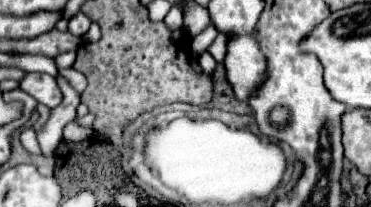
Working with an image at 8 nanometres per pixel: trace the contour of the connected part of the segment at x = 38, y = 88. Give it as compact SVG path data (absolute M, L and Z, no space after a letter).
M26 74L20 80L20 88L24 92L28 92L32 98L36 98L38 102L46 104L48 108L58 106L58 102L62 102L62 92L56 84L56 78L48 76L48 74Z

